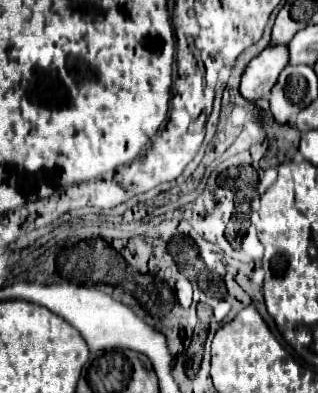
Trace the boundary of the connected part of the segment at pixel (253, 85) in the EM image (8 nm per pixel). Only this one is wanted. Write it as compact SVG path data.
M278 45L274 49L264 49L258 57L254 57L240 83L240 95L248 101L258 101L266 97L272 87L276 85L276 79L280 71L288 65L288 47Z

